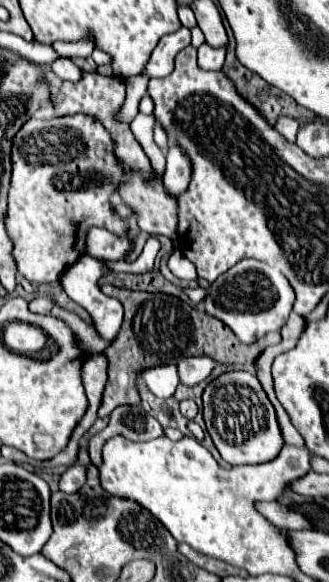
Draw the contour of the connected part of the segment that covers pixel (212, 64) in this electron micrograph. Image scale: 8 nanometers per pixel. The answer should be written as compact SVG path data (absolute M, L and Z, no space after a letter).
M207 43L199 49L199 65L201 69L221 69L225 61L225 47L211 47Z

